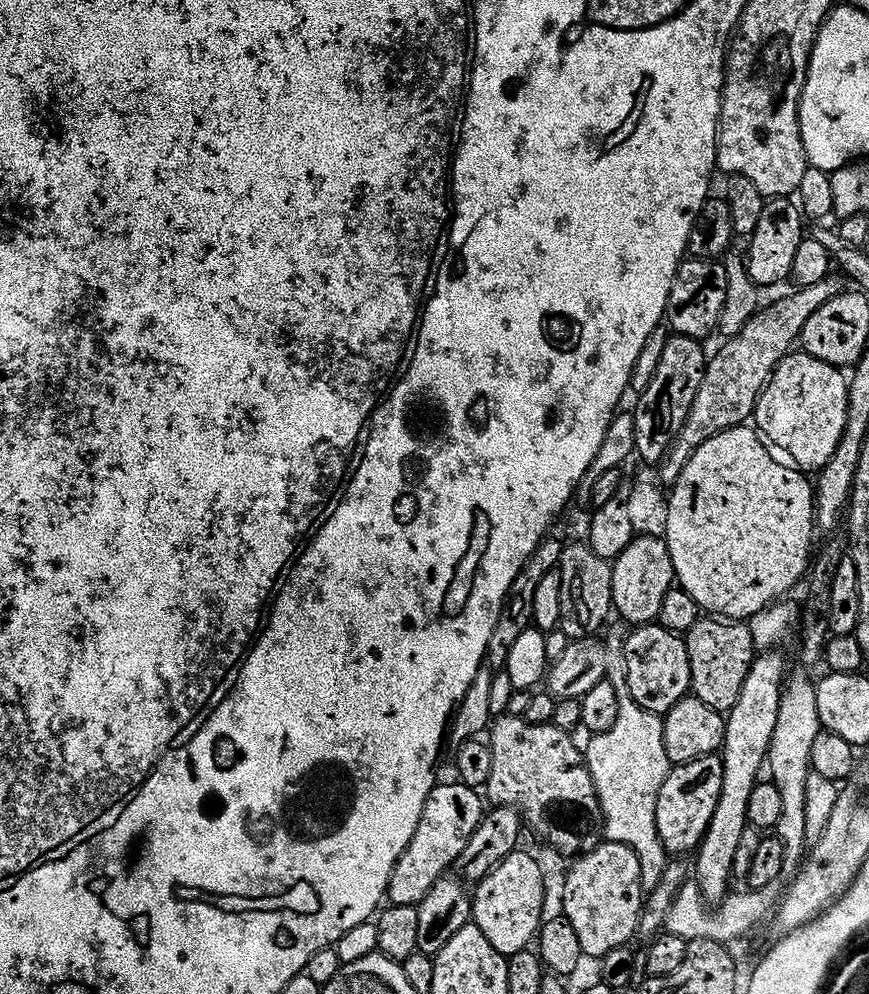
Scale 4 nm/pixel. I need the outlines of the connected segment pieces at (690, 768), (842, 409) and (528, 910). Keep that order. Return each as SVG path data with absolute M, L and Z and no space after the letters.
M714 754L675 765L669 772L658 794L656 807L656 835L660 839L660 848L669 857L684 856L687 852L695 853L704 843L704 836L714 818L714 810L721 796L720 785L716 782L723 779L723 761Z
M802 350L781 357L767 384L754 409L757 431L801 467L812 466L816 472L824 469L832 461L847 426L849 379L845 373Z
M493 807L487 814L492 817L492 820L485 816L476 833L468 839L468 843L472 848L466 846L466 850L458 861L458 868L464 871L462 876L465 881L480 880L503 856L509 855L477 886L476 897L472 900L471 919L478 926L478 930L482 930L482 934L486 934L486 938L490 942L490 946L494 946L494 950L498 950L505 958L511 958L514 955L518 955L519 952L525 951L529 947L530 944L528 943L531 940L533 943L537 939L542 923L540 911L544 908L544 876L540 873L539 862L530 853L512 852L512 847L520 840L521 813L507 808Z

